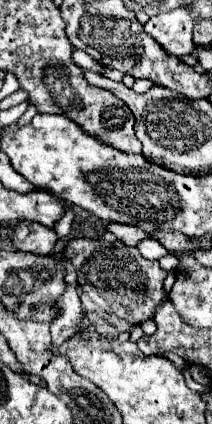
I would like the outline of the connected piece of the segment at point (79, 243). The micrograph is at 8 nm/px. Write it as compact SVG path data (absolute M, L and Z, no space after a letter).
M72 238L66 242L62 256L68 256L68 262L76 268L78 284L82 292L88 294L98 308L116 314L128 322L144 322L152 318L158 302L166 296L164 278L166 272L158 262L146 260L140 256L138 248L126 248L124 244L108 244L102 238Z

